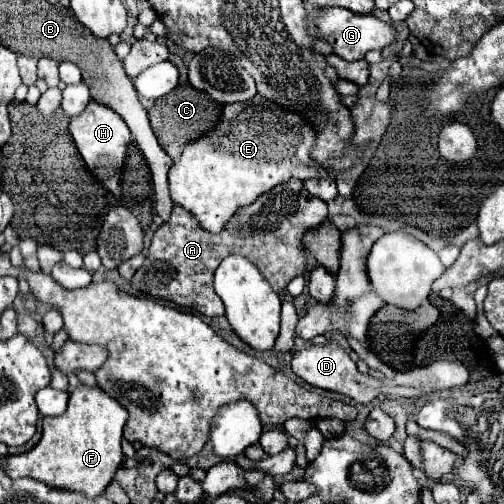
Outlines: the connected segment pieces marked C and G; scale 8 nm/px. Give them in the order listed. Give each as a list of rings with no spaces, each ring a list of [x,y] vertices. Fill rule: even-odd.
[[[177,85],[169,95],[155,101],[155,105],[149,109],[149,119],[151,119],[153,131],[159,139],[159,145],[175,161],[175,159],[179,159],[179,155],[187,143],[199,139],[199,135],[205,135],[207,131],[211,131],[211,127],[215,127],[215,123],[219,123],[221,111],[223,111],[221,103],[209,99],[207,93],[193,89],[191,85]]]
[[[329,7],[329,9],[321,9],[319,11],[319,19],[317,19],[317,27],[323,35],[323,39],[327,39],[327,43],[331,43],[333,53],[347,59],[347,61],[357,61],[363,59],[367,51],[373,49],[383,49],[387,45],[391,45],[395,41],[395,27],[377,19],[375,15],[357,15],[349,9],[341,9],[341,7]]]

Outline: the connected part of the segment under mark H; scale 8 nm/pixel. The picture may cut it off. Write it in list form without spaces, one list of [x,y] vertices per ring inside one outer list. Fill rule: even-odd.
[[[95,99],[89,101],[87,109],[73,117],[69,123],[69,131],[75,139],[75,145],[79,149],[79,153],[83,155],[87,167],[91,169],[91,173],[103,183],[105,189],[109,191],[117,191],[119,189],[119,177],[121,177],[121,167],[127,155],[127,145],[131,141],[131,131],[125,125],[125,121],[111,111],[109,107],[97,103]]]

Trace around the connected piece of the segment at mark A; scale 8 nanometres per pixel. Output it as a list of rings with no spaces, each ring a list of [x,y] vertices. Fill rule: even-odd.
[[[291,179],[263,193],[251,205],[239,209],[227,223],[221,235],[213,235],[199,227],[199,223],[179,205],[173,207],[169,221],[165,221],[153,235],[149,255],[143,267],[133,275],[131,285],[149,297],[161,297],[189,307],[201,315],[215,317],[223,315],[223,301],[213,291],[213,273],[223,257],[239,253],[247,257],[261,275],[271,283],[273,291],[279,293],[287,283],[305,273],[305,231],[321,225],[327,219],[327,203],[315,199],[299,179]]]

